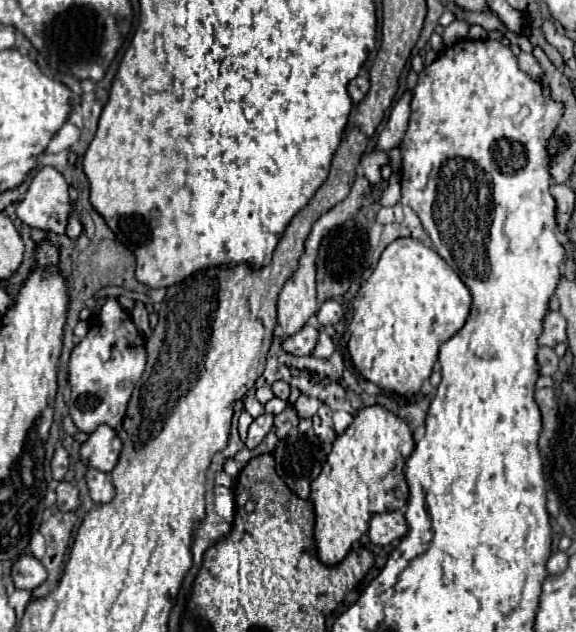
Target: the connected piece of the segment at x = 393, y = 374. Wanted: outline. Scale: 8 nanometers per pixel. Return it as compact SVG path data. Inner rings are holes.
M398 238L382 252L372 276L362 284L354 298L354 318L350 322L348 352L356 370L382 390L396 394L416 394L426 378L430 378L440 346L450 340L468 320L472 294L460 276L428 246L414 238Z

